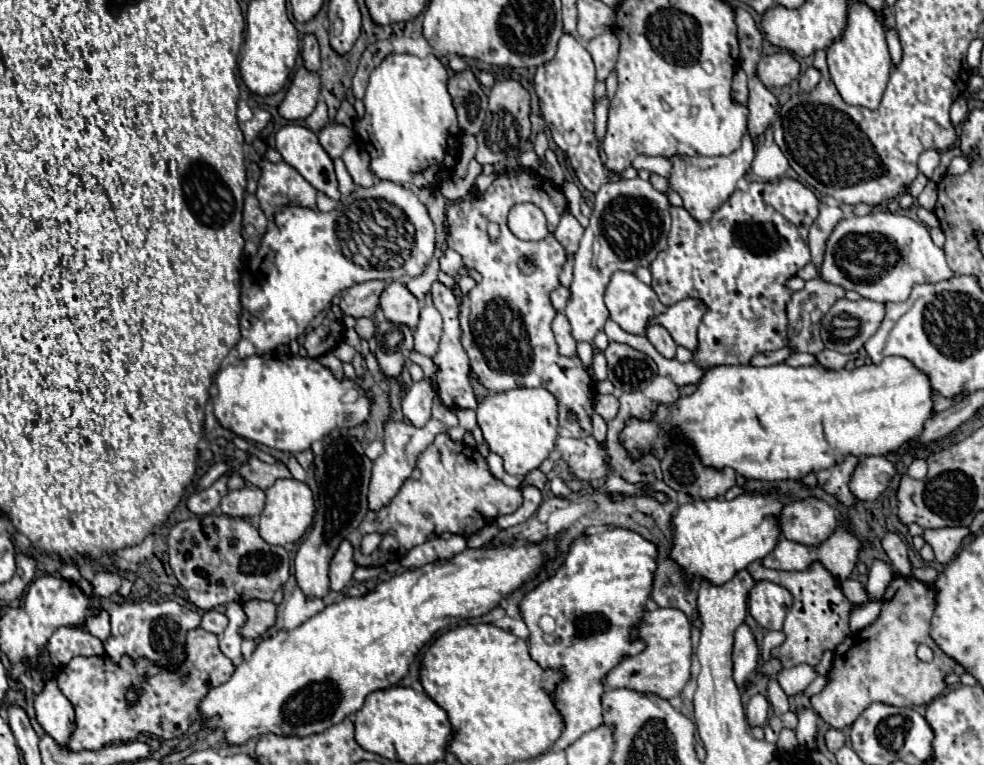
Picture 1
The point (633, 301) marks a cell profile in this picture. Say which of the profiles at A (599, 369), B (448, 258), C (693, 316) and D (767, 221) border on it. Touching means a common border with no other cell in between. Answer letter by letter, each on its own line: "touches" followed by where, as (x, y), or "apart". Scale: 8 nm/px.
A: apart
B: apart
C: touches (657, 316)
D: touches (657, 296)

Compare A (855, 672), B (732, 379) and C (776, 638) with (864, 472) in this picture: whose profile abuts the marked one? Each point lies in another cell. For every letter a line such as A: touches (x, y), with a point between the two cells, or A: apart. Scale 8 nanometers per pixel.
A: apart
B: touches (874, 455)
C: apart

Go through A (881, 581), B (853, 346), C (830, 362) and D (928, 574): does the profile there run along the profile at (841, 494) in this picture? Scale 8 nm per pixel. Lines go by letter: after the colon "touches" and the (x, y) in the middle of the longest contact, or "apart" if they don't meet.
A: apart
B: apart
C: apart
D: apart

